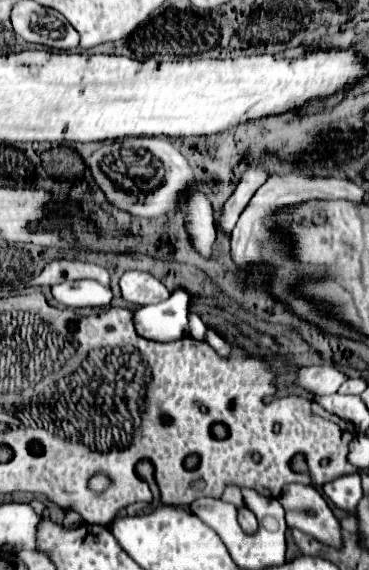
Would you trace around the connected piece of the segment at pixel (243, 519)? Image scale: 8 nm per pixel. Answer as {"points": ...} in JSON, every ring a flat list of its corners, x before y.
{"points":[[240,506,240,508,238,508,238,524,240,524,242,530,248,532,248,534,258,530,258,520,256,520,256,516,252,514,252,510,248,510,246,506]]}

